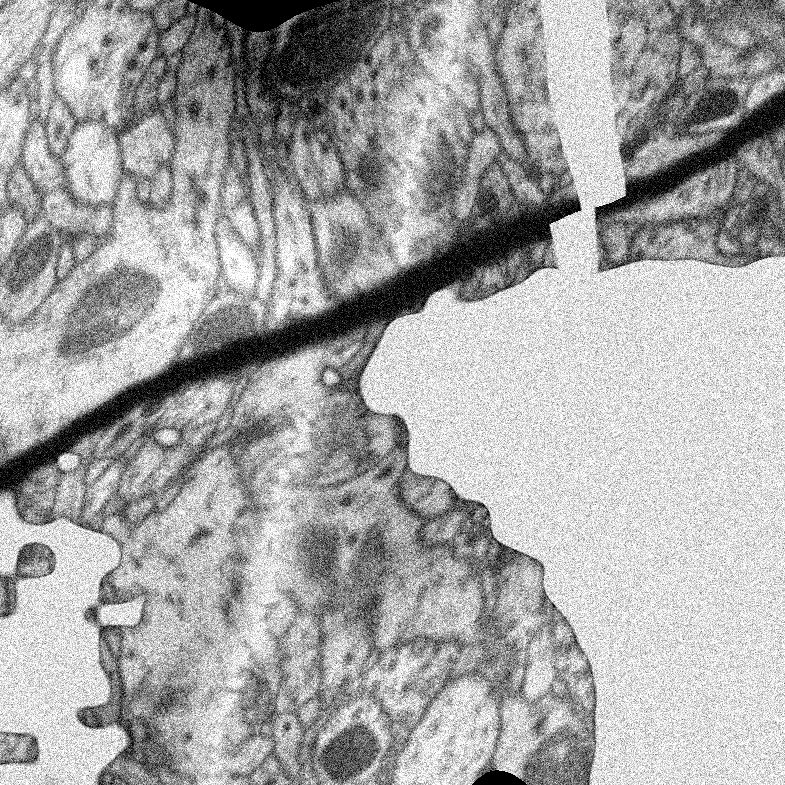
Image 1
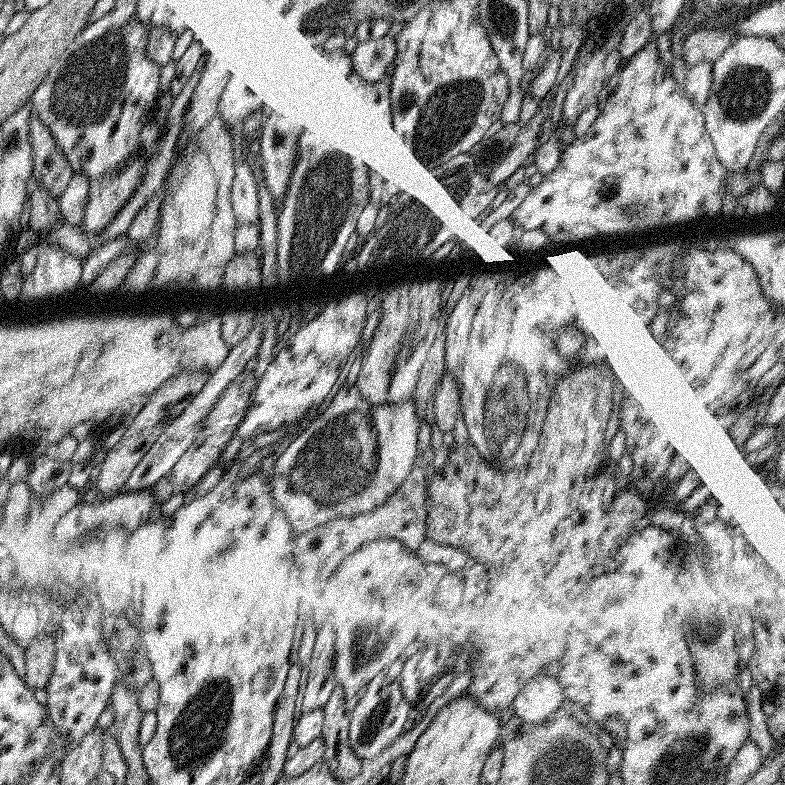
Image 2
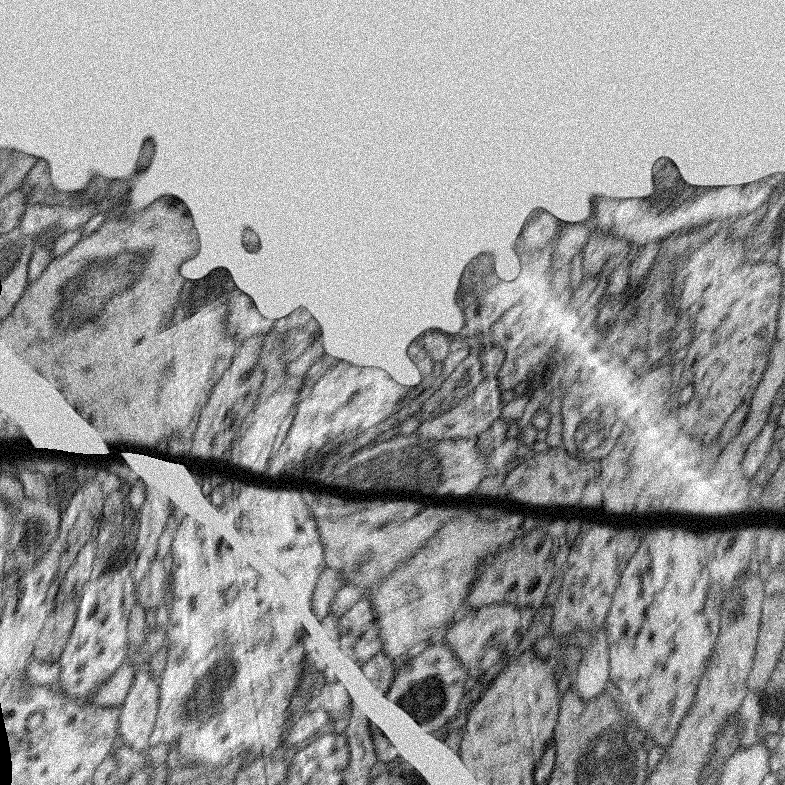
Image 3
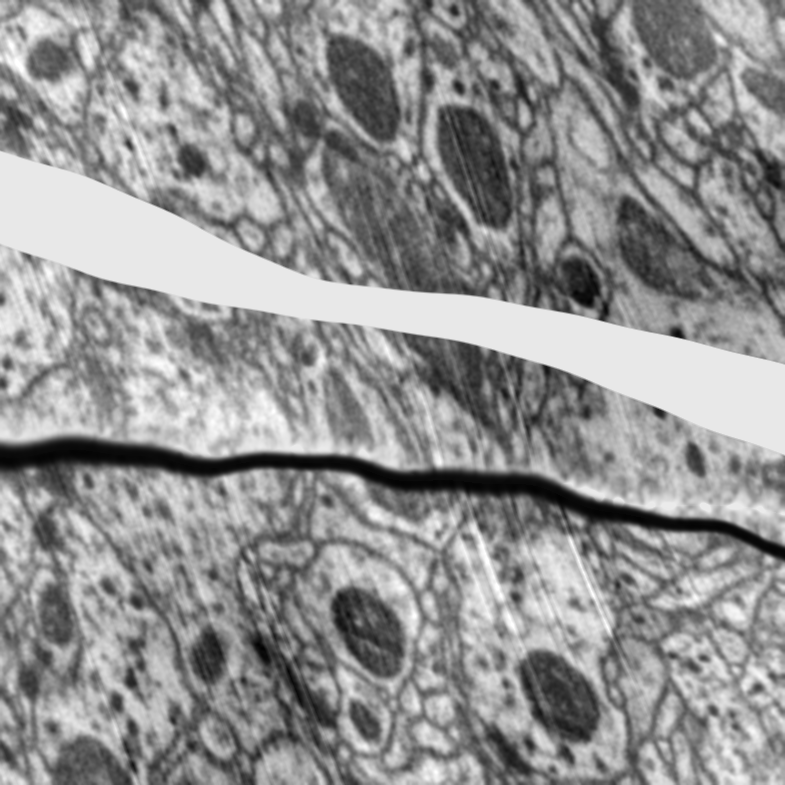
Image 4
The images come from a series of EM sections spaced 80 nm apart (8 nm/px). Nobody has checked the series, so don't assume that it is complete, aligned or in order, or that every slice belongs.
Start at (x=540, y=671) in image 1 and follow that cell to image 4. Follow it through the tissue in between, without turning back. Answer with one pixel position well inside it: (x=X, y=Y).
(x=216, y=739)

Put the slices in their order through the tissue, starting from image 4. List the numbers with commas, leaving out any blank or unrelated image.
4, 2, 3, 1

